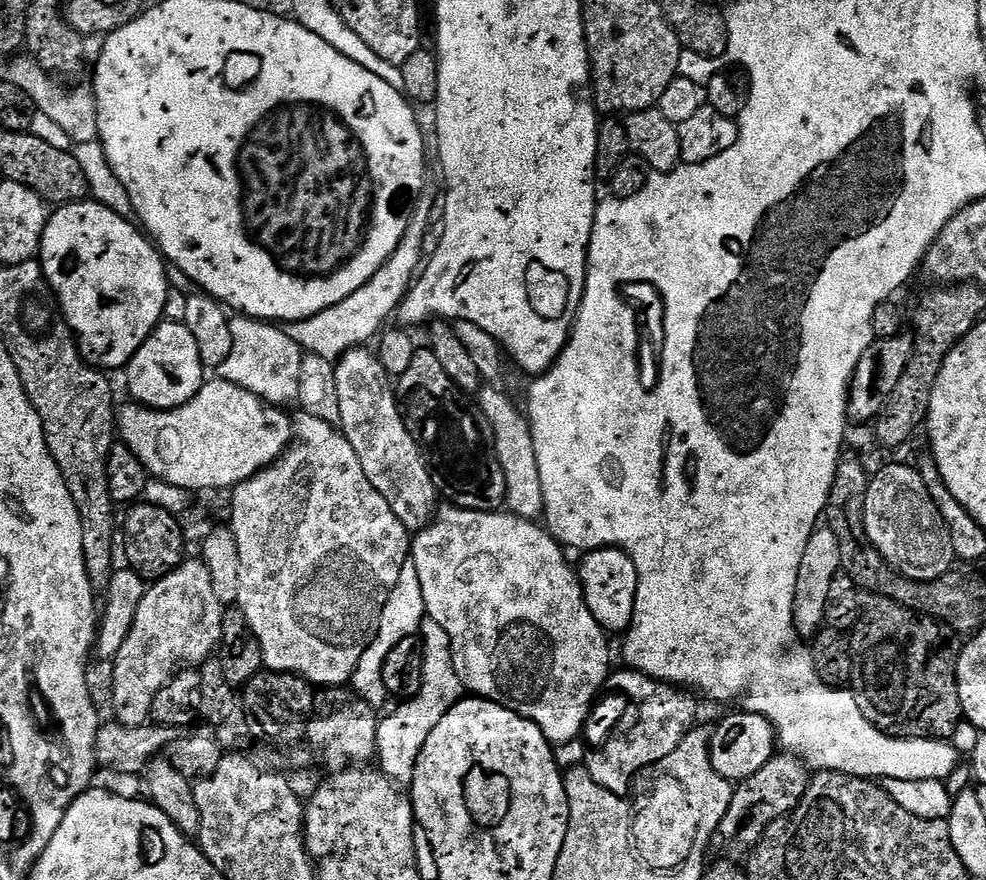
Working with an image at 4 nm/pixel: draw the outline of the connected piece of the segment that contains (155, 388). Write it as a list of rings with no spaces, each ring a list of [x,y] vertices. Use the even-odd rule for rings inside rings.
[[[160,323],[150,338],[146,338],[138,354],[134,354],[127,366],[126,375],[128,392],[132,395],[129,397],[146,408],[161,410],[177,408],[190,402],[190,398],[194,398],[206,383],[206,369],[198,354],[198,344],[184,323]]]

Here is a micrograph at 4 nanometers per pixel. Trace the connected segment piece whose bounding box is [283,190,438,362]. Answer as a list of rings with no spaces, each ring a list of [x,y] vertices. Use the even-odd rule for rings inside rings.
[[[425,190],[420,193],[420,199],[416,201],[416,210],[412,213],[410,226],[406,226],[406,234],[402,238],[402,242],[398,242],[398,250],[394,250],[394,254],[390,254],[390,258],[382,266],[382,270],[378,270],[378,274],[374,274],[374,278],[370,278],[370,282],[366,282],[366,286],[362,286],[362,290],[354,290],[354,294],[350,294],[350,298],[342,298],[342,302],[338,302],[338,306],[330,306],[305,320],[293,320],[285,323],[283,325],[285,334],[305,353],[320,355],[322,358],[333,362],[339,360],[351,348],[367,345],[369,343],[367,340],[372,335],[375,337],[388,324],[386,322],[391,316],[393,319],[397,315],[400,303],[408,295],[409,288],[412,287],[418,273],[421,271],[422,261],[426,256],[424,239],[428,236],[428,223],[432,220],[432,203],[435,200],[438,200],[438,196],[435,196],[431,190]]]

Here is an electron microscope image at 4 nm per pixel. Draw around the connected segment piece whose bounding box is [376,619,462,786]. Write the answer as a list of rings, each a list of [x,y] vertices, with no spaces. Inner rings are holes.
[[[425,619],[420,626],[419,635],[424,645],[424,684],[418,695],[405,699],[401,708],[396,708],[388,717],[379,721],[376,729],[376,755],[379,771],[383,772],[397,786],[411,785],[414,778],[418,754],[426,746],[430,732],[446,718],[448,711],[462,698],[462,685],[452,665],[450,638],[438,622]],[[412,744],[412,749],[408,749]]]

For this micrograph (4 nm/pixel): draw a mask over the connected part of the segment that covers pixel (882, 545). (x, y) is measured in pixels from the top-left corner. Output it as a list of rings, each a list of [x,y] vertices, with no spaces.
[[[888,464],[869,479],[864,495],[864,525],[884,561],[912,580],[933,580],[957,563],[950,530],[915,467]]]

